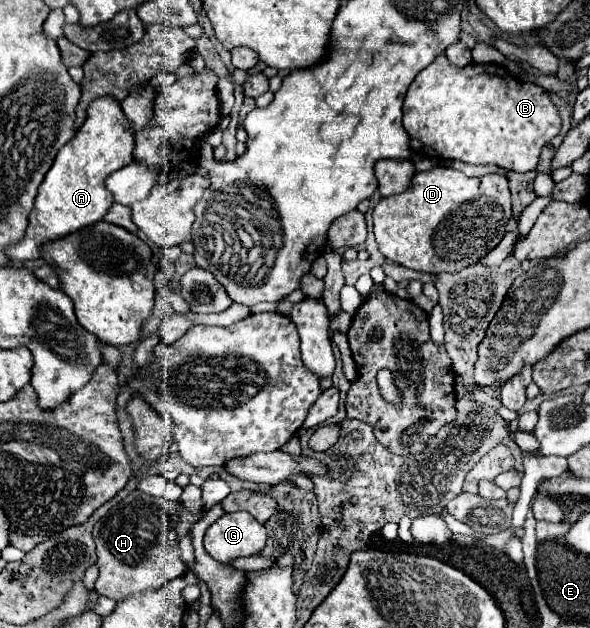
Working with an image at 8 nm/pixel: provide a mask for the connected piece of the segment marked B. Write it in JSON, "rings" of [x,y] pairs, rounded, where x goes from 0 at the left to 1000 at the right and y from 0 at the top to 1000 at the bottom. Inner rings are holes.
{"rings":[[[742,88],[722,110],[715,110],[715,116],[705,119],[705,129],[695,135],[692,158],[685,158],[681,199],[695,218],[695,237],[708,247],[780,253],[803,263],[837,260],[858,272],[895,275],[908,269],[919,234],[946,215],[953,193],[929,145],[915,135],[881,129],[847,104],[797,100],[790,107],[773,107],[763,104],[753,88]]]}

